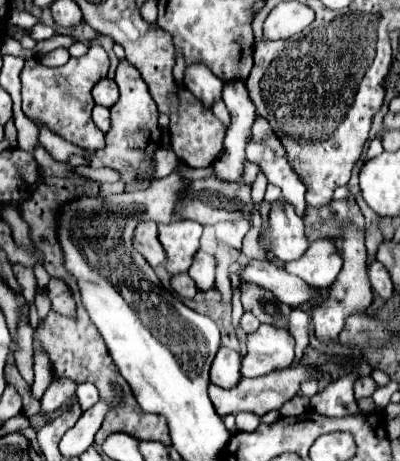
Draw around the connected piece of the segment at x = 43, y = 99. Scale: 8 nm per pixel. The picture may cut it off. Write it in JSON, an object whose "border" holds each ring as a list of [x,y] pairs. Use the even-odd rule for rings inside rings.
{"border":[[[91,46],[89,52],[81,58],[69,58],[63,66],[45,66],[37,58],[25,60],[21,70],[21,94],[23,94],[23,112],[29,118],[45,122],[55,134],[77,144],[79,148],[97,151],[105,146],[105,134],[97,130],[91,120],[91,110],[95,106],[91,88],[107,76],[109,56],[101,46]]]}

